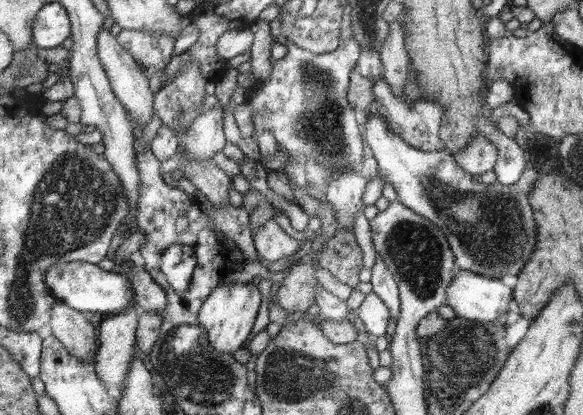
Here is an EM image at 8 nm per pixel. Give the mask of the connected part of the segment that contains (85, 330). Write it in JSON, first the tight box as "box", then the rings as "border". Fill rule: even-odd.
{"box":[48,300,95,361],"border":[[[56,300],[48,331],[77,359],[88,361],[95,358],[95,327],[83,313]]]}

